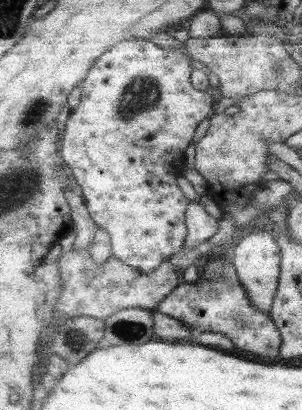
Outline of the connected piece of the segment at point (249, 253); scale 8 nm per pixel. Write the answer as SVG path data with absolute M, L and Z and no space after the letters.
M267 229L247 233L239 241L234 250L234 263L236 264L239 278L250 294L251 300L257 309L265 313L272 313L276 296L282 279L282 246L279 244L276 231L267 232Z

